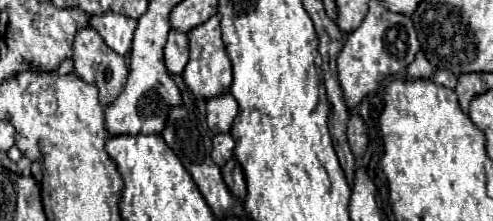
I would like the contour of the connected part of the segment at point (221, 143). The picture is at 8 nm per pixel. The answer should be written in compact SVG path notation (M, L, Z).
M216 135L214 139L214 149L212 149L212 159L216 161L216 165L224 165L230 157L232 157L232 151L234 151L234 139L232 135Z

